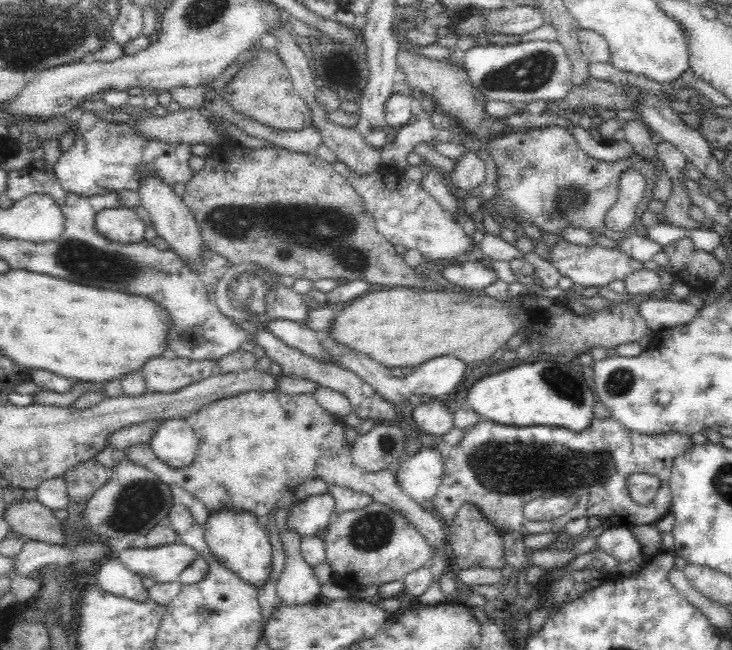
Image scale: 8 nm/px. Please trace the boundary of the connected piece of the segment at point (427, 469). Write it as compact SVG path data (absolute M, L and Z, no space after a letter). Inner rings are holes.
M420 447L410 456L405 456L395 474L401 490L426 511L432 511L433 499L442 483L445 468L445 457L436 447Z

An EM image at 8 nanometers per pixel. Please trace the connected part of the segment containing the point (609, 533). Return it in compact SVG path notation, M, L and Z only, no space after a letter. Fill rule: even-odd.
M613 526L610 530L604 530L596 537L596 545L600 550L618 558L621 562L632 560L632 558L640 559L642 554L640 543L626 527Z

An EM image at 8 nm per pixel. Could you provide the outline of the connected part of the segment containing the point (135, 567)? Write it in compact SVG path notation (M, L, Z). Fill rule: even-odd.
M181 542L146 548L123 545L118 553L128 569L156 583L178 581L182 569L190 566L198 556L194 549Z

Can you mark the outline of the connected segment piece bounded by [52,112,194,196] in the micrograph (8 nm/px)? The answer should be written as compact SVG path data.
M86 112L76 121L78 134L74 144L68 152L61 154L52 168L64 190L82 196L106 194L120 189L136 191L139 185L137 178L146 171L158 173L170 186L174 182L185 184L194 173L186 162L192 155L190 145L148 141L135 134L129 124L102 121L97 116Z

